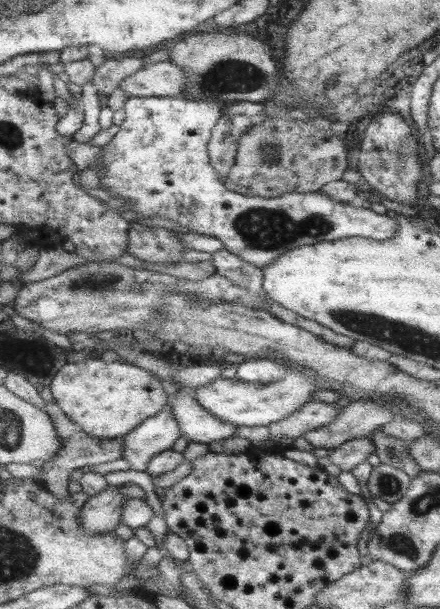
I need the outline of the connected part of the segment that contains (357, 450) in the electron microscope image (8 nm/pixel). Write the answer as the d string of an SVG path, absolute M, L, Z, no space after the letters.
M370 437L349 440L341 447L331 450L329 459L342 471L353 471L361 463L365 463L376 452L376 443Z

